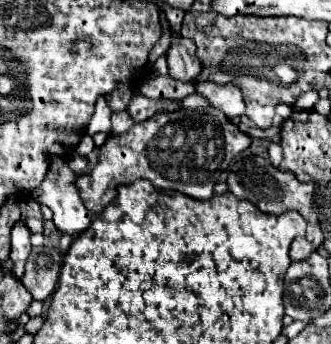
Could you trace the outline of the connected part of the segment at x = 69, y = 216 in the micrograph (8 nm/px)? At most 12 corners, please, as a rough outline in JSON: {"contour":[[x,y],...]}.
{"contour":[[53,158],[31,198],[53,212],[59,232],[93,222],[67,160]]}

